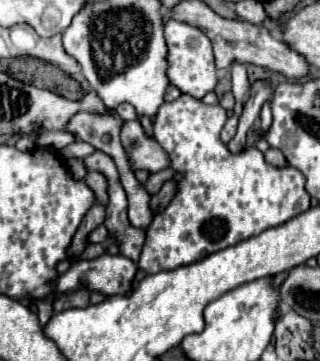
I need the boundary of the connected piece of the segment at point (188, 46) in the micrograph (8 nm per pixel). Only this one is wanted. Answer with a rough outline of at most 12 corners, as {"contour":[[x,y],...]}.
{"contour":[[169,20],[167,76],[203,98],[217,86],[209,38],[195,26]]}

